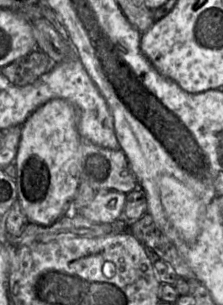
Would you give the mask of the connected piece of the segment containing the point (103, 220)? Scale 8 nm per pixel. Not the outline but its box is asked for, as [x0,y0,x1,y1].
[77,190,126,224]

